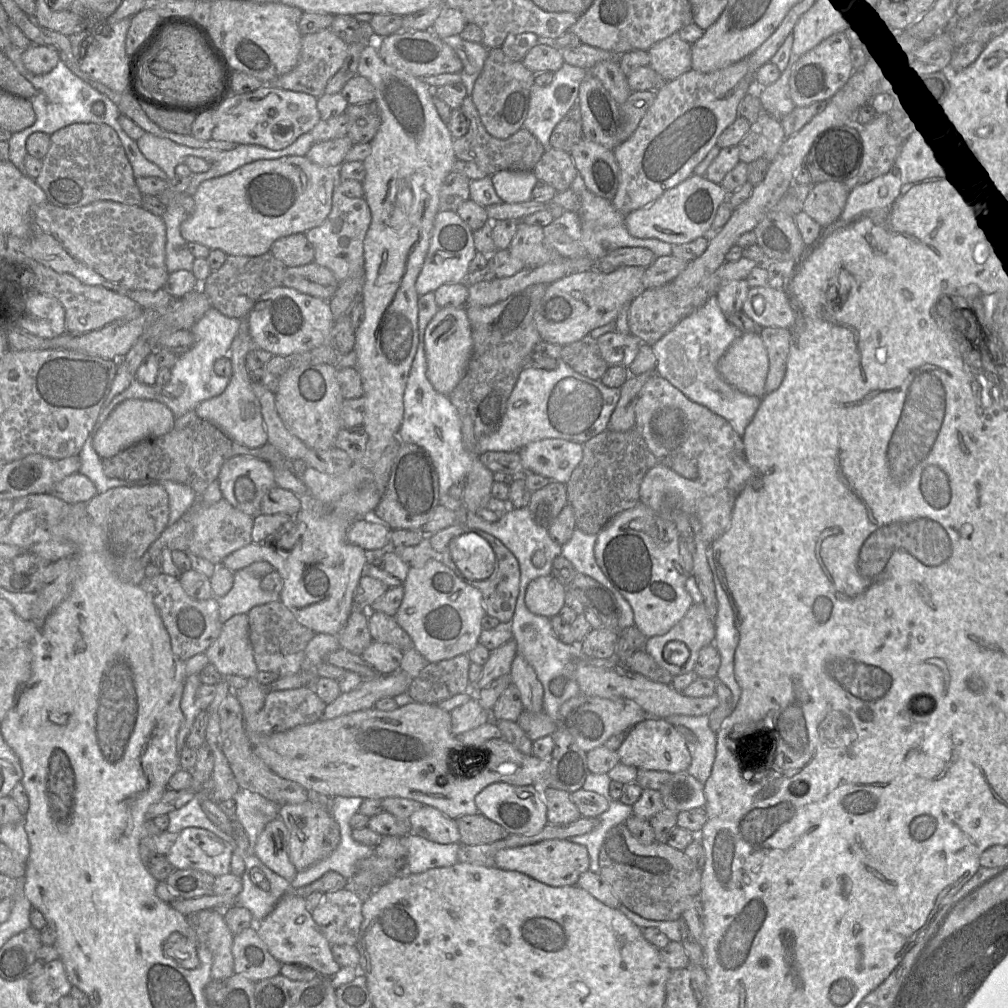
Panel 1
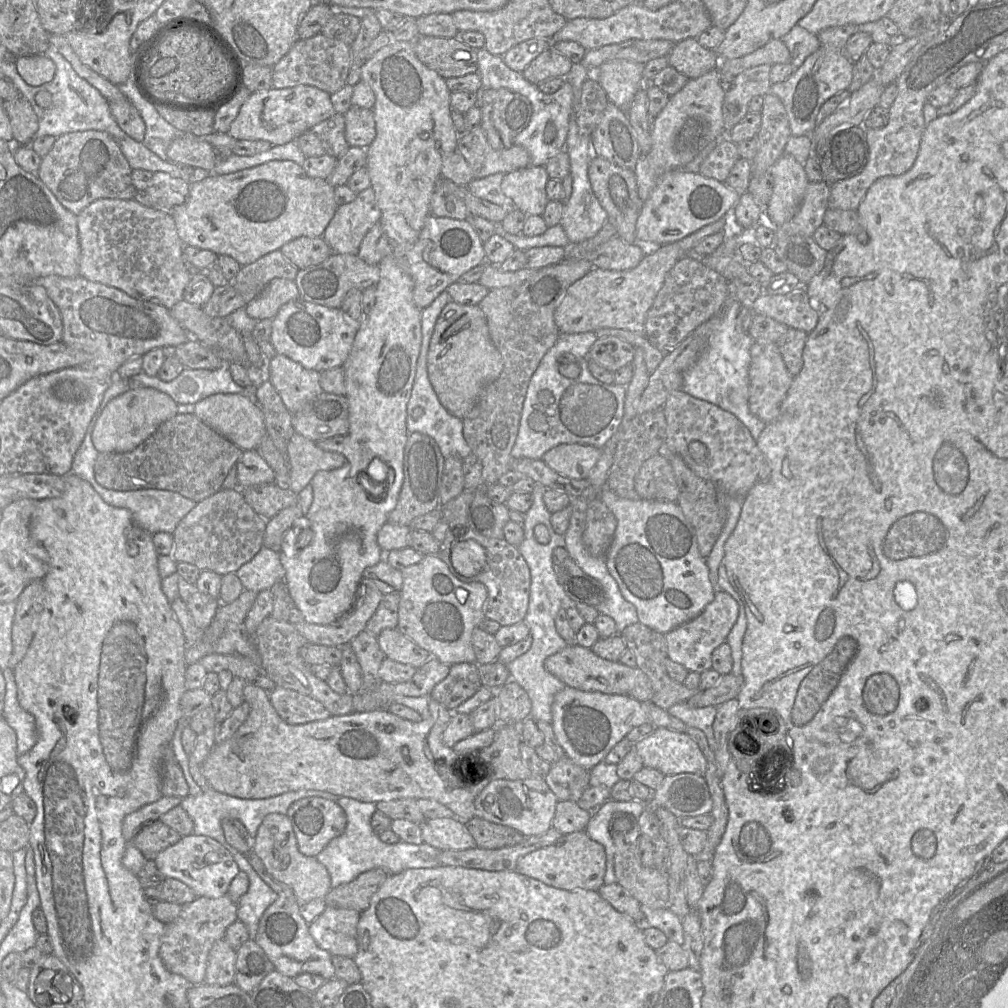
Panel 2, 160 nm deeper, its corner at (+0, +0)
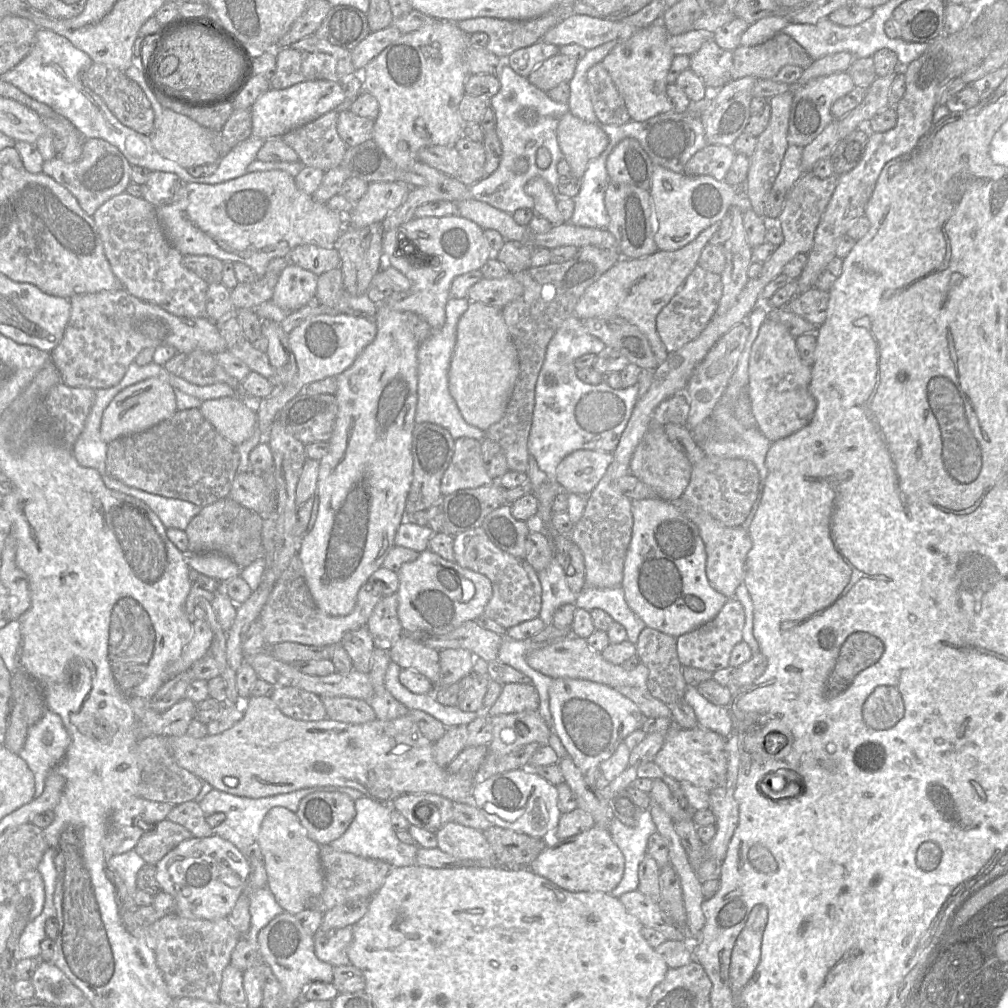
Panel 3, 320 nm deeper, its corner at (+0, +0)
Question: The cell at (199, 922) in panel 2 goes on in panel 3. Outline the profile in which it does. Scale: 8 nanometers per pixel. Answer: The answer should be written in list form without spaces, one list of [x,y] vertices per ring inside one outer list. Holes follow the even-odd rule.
[[[171,913],[146,928],[147,943],[154,947],[169,995],[173,998],[197,998],[220,1001],[219,991],[224,969],[231,964],[232,952],[241,938],[228,918],[217,920],[189,919]]]

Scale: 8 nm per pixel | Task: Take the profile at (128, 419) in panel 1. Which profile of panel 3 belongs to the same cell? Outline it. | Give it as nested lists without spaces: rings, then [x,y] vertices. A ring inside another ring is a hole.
[[[148,378],[120,391],[103,412],[100,437],[107,444],[113,440],[148,430],[176,412],[176,396],[173,387],[158,378]]]

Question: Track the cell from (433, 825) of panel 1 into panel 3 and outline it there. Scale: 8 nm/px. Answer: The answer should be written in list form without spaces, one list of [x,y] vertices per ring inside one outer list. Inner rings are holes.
[[[451,821],[435,834],[441,851],[478,866],[496,866],[493,850],[482,831]]]

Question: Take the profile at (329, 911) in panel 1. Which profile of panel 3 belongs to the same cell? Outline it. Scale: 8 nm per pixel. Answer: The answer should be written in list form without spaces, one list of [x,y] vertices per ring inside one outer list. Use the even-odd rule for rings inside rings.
[[[353,926],[323,931],[314,935],[314,952],[317,958],[332,966],[348,965],[348,948],[353,939]]]

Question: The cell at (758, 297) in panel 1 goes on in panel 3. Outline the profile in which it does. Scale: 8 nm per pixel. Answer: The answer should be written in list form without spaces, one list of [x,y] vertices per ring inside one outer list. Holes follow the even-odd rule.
[[[812,288],[793,297],[785,306],[808,322],[820,326],[825,322],[829,303],[829,292]]]

